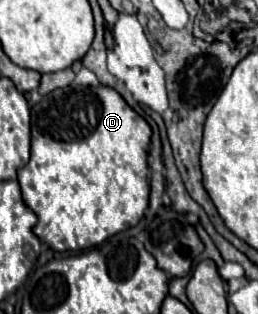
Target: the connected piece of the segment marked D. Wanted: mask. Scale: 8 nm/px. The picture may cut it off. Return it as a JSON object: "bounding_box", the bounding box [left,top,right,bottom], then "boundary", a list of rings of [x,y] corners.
{"bounding_box":[19,86,151,250],"boundary":[[[67,86],[49,92],[31,108],[31,160],[19,170],[23,202],[37,216],[35,236],[51,250],[87,250],[135,226],[149,204],[147,148],[151,126],[109,86]]]}

